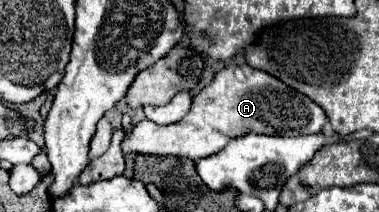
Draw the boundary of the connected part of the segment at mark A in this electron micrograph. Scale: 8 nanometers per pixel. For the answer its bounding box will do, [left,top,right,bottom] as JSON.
[122,64,324,160]

